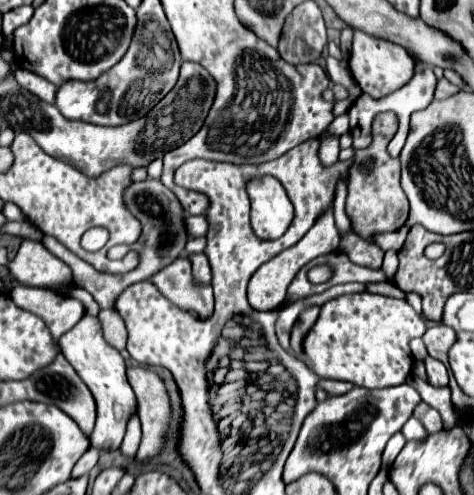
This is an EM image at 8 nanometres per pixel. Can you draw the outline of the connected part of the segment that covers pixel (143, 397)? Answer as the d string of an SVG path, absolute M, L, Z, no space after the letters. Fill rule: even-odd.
M132 367L128 371L130 385L138 401L138 417L142 423L142 443L136 453L140 461L154 457L164 441L170 423L170 401L162 379L144 367Z

